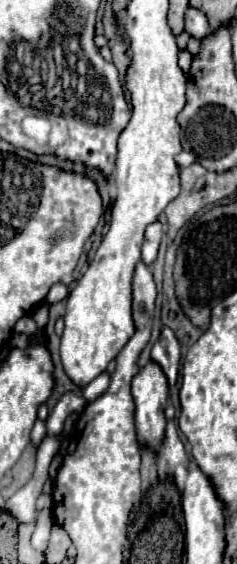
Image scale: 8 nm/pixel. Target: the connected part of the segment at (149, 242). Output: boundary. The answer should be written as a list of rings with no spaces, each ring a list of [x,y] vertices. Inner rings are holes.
[[[156,220],[146,228],[144,234],[144,244],[142,244],[142,260],[152,266],[152,262],[156,260],[158,254],[158,246],[160,246],[160,238],[162,238],[162,224]]]

